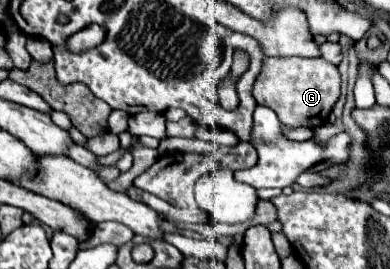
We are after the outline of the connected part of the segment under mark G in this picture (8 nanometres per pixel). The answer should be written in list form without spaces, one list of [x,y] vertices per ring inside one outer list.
[[[264,57],[252,93],[256,103],[270,107],[286,127],[322,127],[328,123],[328,115],[340,97],[340,83],[338,67],[328,65],[322,57]]]

